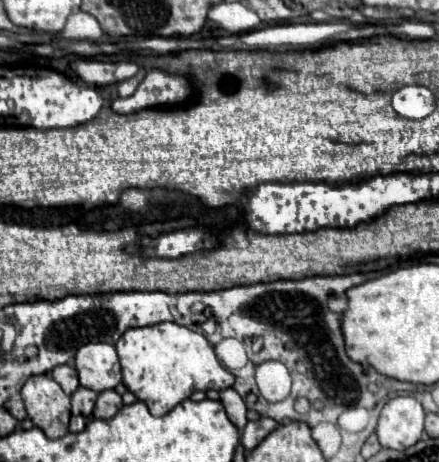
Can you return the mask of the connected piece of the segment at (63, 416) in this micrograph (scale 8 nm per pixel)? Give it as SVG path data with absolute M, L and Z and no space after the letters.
M32 375L22 387L22 401L32 423L50 439L60 439L68 433L70 395L50 375Z

